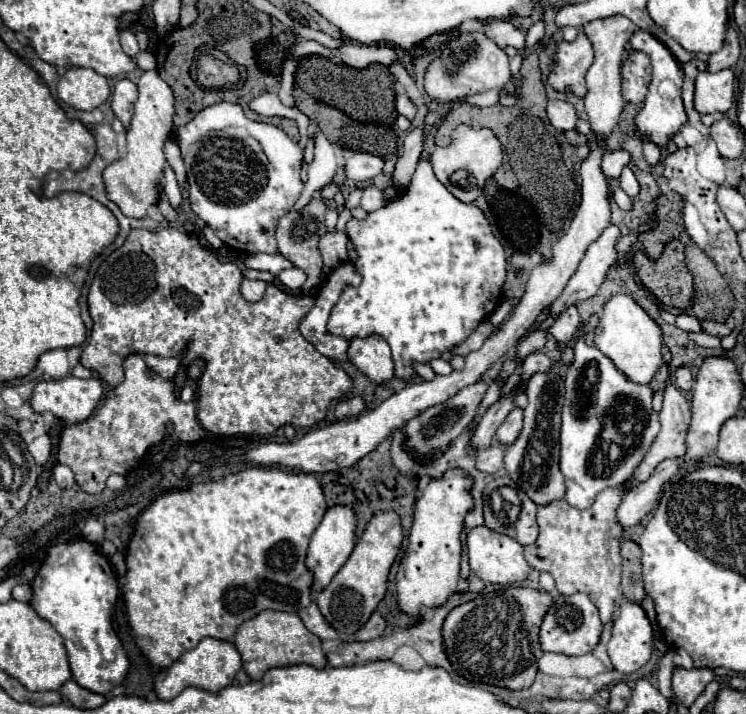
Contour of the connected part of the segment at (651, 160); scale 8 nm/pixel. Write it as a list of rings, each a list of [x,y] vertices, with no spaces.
[[[642,140],[642,144],[644,144],[644,158],[646,158],[646,162],[648,164],[658,164],[660,148],[654,142],[650,142],[650,140]]]

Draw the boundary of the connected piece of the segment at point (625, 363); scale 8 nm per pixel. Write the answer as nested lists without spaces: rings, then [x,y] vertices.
[[[616,294],[604,304],[594,342],[636,384],[648,384],[662,366],[662,330],[628,294]]]

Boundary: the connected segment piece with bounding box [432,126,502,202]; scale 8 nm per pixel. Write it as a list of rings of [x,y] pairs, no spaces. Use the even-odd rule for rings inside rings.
[[[460,126],[458,130],[454,130],[454,134],[452,134],[452,144],[446,146],[446,148],[436,148],[436,158],[432,160],[432,168],[434,168],[436,178],[438,178],[454,196],[458,196],[460,200],[466,200],[466,202],[474,202],[474,200],[480,196],[482,186],[484,186],[486,180],[496,172],[496,168],[498,168],[500,164],[502,164],[502,148],[500,148],[500,142],[496,140],[496,136],[492,134],[492,130],[488,130],[488,128],[474,130],[474,128],[470,128],[470,126]],[[456,170],[468,170],[468,172],[472,174],[472,178],[476,180],[476,186],[478,186],[478,188],[466,190],[466,188],[452,186],[452,184],[450,184],[450,174],[456,172]]]

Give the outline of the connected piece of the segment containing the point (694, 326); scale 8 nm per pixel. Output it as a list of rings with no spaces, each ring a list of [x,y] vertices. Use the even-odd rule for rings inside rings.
[[[678,314],[678,316],[676,316],[676,326],[678,326],[680,330],[684,330],[684,332],[702,332],[700,322],[698,322],[696,318],[688,316],[688,314]]]

